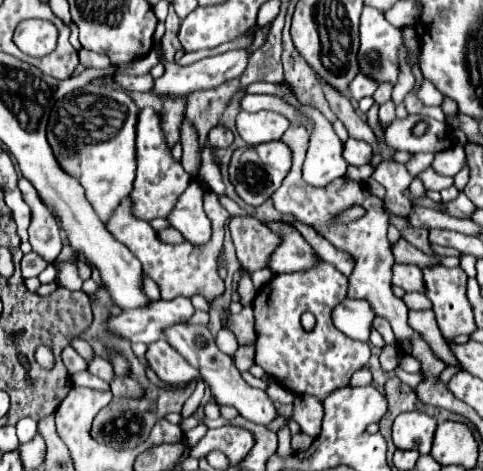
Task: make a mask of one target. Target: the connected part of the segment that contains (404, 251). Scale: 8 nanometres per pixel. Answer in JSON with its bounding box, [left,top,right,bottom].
[392,240,440,268]

